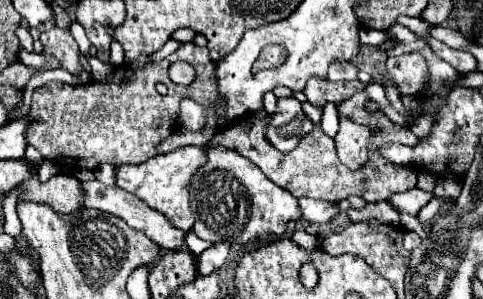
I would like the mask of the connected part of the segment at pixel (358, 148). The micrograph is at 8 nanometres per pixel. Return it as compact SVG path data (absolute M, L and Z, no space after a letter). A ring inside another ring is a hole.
M347 117L339 119L339 131L335 135L337 155L341 163L349 169L359 169L367 161L367 143L371 129L365 125L357 125Z

